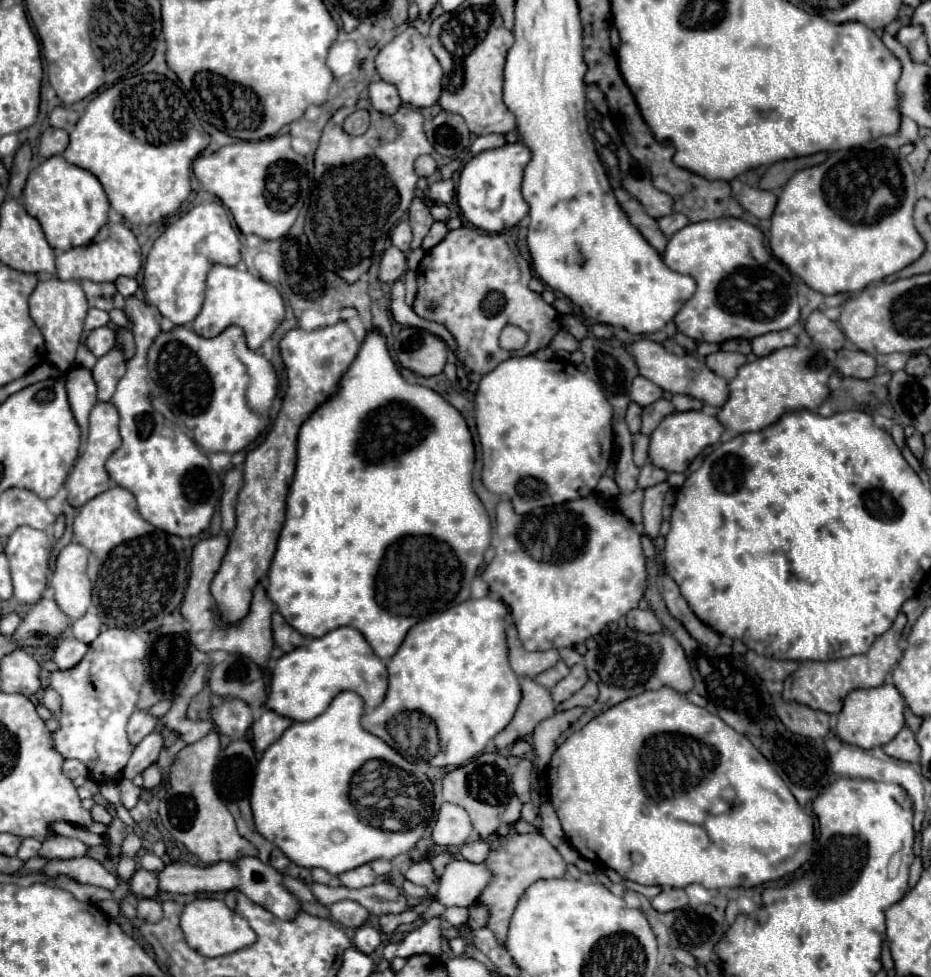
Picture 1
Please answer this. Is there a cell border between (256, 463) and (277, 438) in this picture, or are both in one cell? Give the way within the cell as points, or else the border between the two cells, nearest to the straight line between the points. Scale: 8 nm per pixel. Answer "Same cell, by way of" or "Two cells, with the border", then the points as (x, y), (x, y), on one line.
Same cell, by way of (263, 450)

